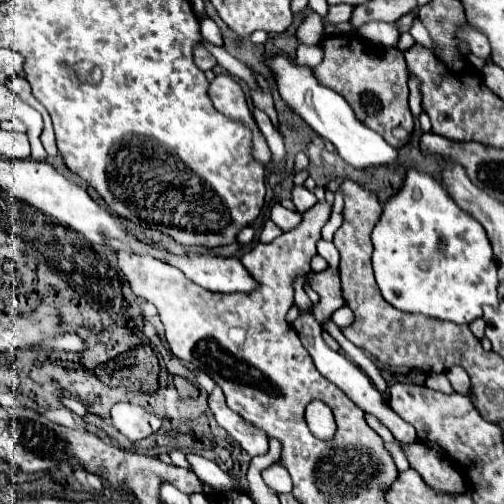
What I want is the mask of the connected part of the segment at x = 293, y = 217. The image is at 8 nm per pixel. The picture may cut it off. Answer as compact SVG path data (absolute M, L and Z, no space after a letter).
M278 201L272 203L272 209L270 209L270 219L282 229L282 231L290 231L294 229L300 221L302 221L302 215L296 213L296 211L290 211L286 207L282 207Z

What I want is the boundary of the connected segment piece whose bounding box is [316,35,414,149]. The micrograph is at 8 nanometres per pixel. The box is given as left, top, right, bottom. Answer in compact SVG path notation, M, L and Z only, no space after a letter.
M358 35L326 37L322 47L324 59L316 67L318 79L324 81L326 87L332 87L336 93L340 93L350 103L356 117L380 133L394 149L404 147L414 129L414 117L408 107L408 71L404 55L398 49L388 49L374 59Z

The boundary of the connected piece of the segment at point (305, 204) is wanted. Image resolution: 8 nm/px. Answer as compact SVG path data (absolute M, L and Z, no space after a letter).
M294 187L292 189L292 201L294 201L296 209L300 213L304 213L304 211L308 211L316 203L316 195L312 191L308 191L306 187Z

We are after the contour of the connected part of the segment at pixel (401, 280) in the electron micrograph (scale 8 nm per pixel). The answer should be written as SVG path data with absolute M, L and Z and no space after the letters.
M416 169L406 171L406 179L396 195L392 195L384 207L382 215L372 229L372 267L376 275L378 289L382 297L402 313L416 313L430 319L452 321L456 325L470 325L482 317L482 307L496 307L496 261L492 255L492 245L484 233L484 227L474 221L464 209L460 209L446 193L444 187L432 177Z

